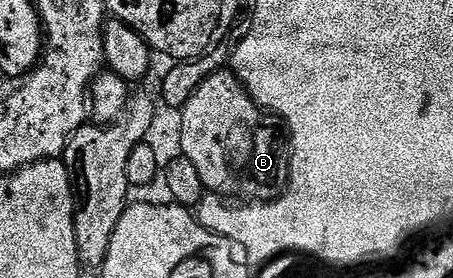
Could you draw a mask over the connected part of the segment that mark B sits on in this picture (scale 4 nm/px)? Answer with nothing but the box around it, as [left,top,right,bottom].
[179,68,291,203]

